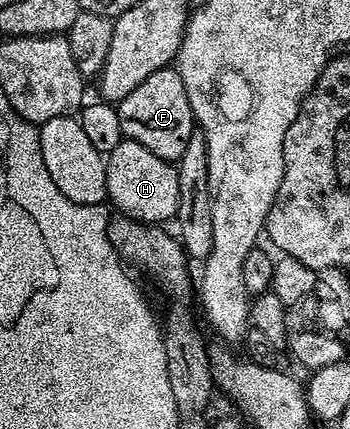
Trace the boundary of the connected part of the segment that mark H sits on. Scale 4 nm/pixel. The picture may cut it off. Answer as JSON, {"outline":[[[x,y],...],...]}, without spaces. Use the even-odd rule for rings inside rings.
{"outline":[[[124,138],[113,148],[113,152],[106,155],[107,163],[107,197],[110,205],[116,206],[120,215],[135,219],[138,222],[150,224],[167,224],[167,221],[174,219],[179,213],[179,172],[172,163],[161,160],[161,156],[153,156],[145,144],[137,144],[132,138]]]}

